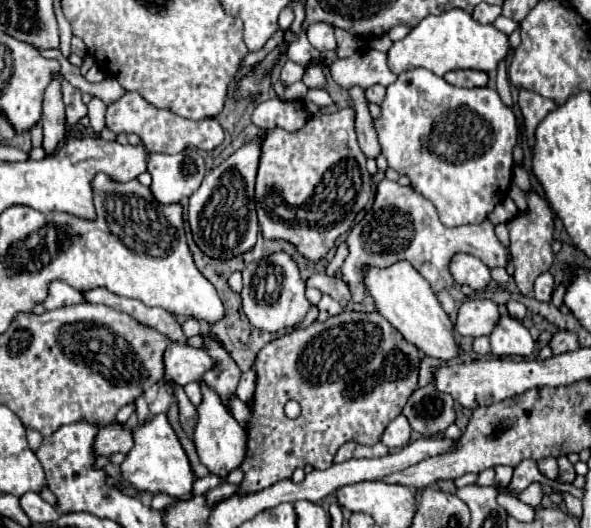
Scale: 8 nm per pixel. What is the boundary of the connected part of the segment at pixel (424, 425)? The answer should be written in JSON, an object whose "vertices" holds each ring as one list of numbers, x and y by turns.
{"vertices":[[433,383,417,389,409,397,403,415,409,419,411,427,425,437,431,437,439,431,443,433,457,419,453,397,435,391]]}

